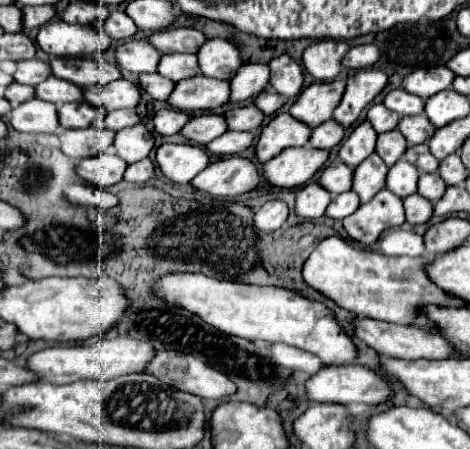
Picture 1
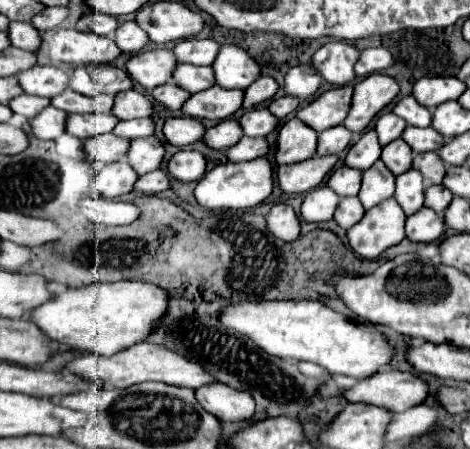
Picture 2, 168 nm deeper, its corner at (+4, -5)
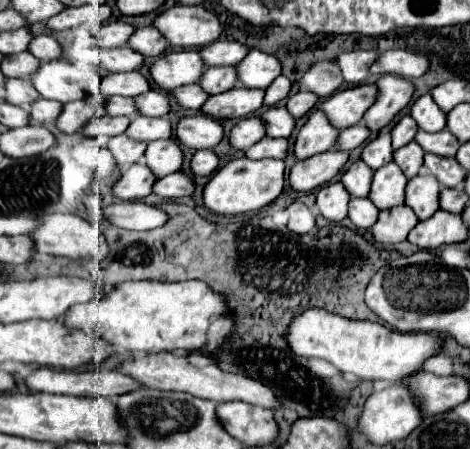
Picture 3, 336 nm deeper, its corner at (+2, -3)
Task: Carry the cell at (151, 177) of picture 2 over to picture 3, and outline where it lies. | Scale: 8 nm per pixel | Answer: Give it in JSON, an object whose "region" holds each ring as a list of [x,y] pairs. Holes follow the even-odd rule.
{"region":[[[174,172],[168,174],[160,180],[156,180],[154,186],[154,194],[164,198],[164,200],[174,200],[174,198],[182,198],[182,196],[192,196],[196,190],[196,184],[192,178],[188,178],[182,172]]]}

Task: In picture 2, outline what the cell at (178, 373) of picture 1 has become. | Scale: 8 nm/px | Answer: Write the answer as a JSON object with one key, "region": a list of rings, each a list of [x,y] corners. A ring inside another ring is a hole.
{"region":[[[218,380],[196,388],[196,400],[218,420],[240,422],[252,418],[254,414],[254,398],[248,392],[240,392]]]}

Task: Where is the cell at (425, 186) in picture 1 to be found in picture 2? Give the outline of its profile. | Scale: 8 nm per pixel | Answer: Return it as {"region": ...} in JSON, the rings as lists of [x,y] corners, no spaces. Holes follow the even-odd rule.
{"region":[[[432,184],[424,192],[424,204],[438,214],[444,212],[444,208],[450,204],[452,198],[454,198],[454,194],[448,188],[444,188],[442,184]]]}

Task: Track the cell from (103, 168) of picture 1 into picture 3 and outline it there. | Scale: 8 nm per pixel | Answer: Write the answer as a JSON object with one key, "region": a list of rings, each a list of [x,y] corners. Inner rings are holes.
{"region":[[[138,162],[136,166],[130,166],[122,172],[118,182],[114,184],[114,194],[122,200],[146,198],[148,194],[152,194],[152,186],[156,180],[158,178],[152,174],[152,170],[144,162]]]}

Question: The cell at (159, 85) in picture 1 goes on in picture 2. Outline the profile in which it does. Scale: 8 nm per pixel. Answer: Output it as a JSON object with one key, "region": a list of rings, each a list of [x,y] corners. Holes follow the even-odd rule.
{"region":[[[166,82],[166,84],[158,86],[158,88],[152,88],[150,94],[152,94],[154,100],[158,100],[168,110],[180,110],[182,104],[186,102],[186,98],[190,96],[190,92],[178,88],[174,82]]]}

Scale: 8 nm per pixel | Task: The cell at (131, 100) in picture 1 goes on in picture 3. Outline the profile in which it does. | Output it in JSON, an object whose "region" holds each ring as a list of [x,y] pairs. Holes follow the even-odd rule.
{"region":[[[150,90],[148,94],[136,96],[136,106],[144,116],[166,116],[170,112],[168,94],[162,90]]]}

